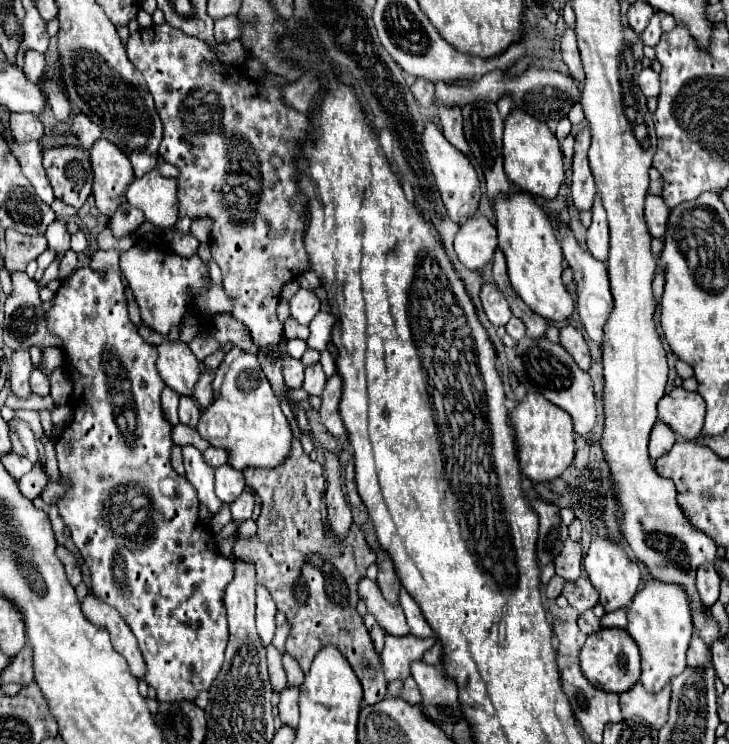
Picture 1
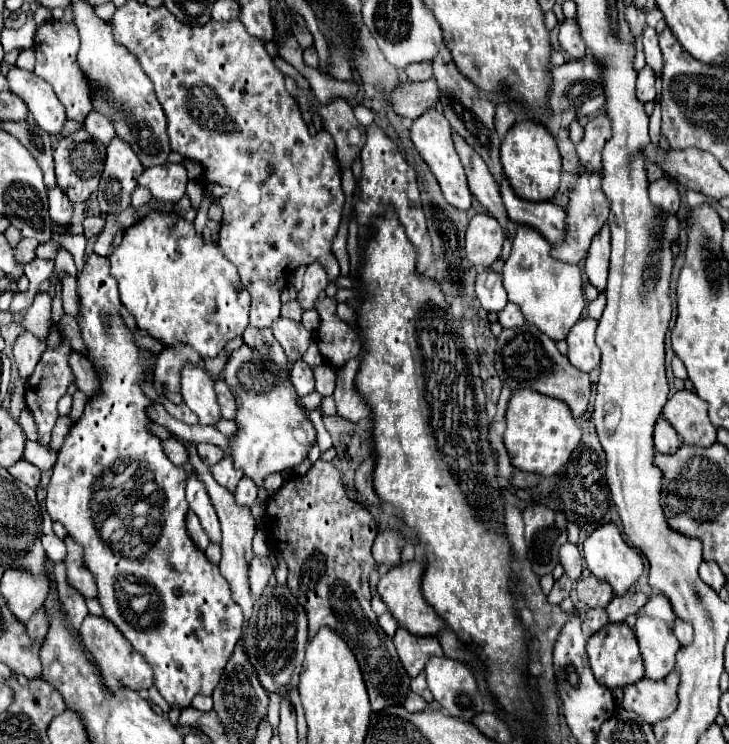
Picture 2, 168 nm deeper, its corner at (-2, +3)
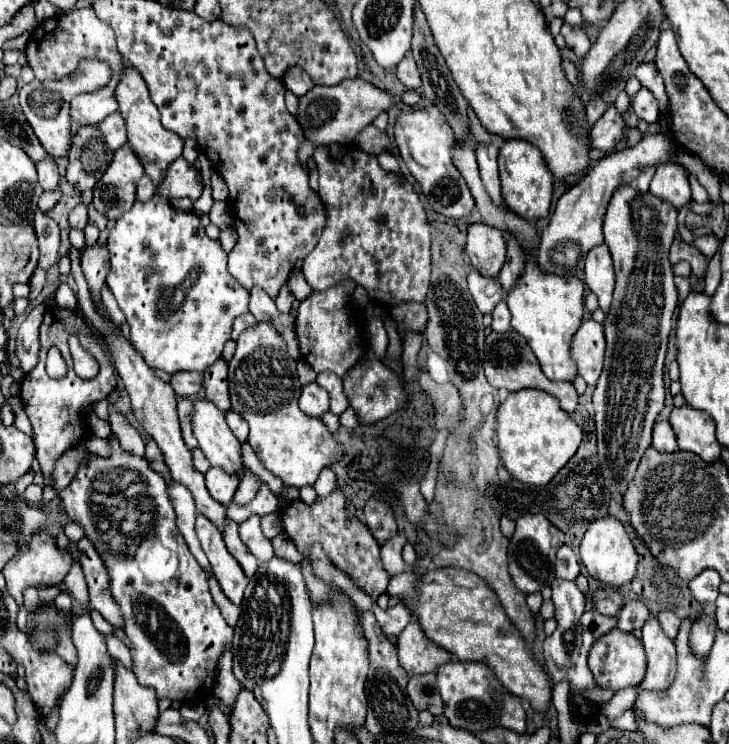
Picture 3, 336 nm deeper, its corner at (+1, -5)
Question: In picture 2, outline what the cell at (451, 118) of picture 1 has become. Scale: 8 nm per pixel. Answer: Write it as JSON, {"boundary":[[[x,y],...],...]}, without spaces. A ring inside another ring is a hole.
{"boundary":[[[454,131],[452,133],[452,139],[454,139],[454,147],[460,155],[460,161],[464,165],[464,171],[466,171],[466,177],[468,177],[468,185],[470,185],[470,191],[474,197],[478,197],[478,201],[490,211],[490,215],[494,215],[498,219],[498,223],[510,231],[510,235],[514,235],[514,229],[516,225],[508,223],[506,219],[506,213],[504,213],[504,205],[500,201],[500,193],[498,193],[498,187],[488,171],[488,167],[484,165],[482,157]]]}

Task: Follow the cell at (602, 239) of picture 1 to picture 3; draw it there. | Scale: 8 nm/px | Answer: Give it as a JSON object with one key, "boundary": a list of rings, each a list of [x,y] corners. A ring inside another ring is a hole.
{"boundary":[[[605,243],[593,247],[585,259],[585,285],[599,297],[599,307],[609,313],[611,295],[615,287],[615,273],[611,255]]]}

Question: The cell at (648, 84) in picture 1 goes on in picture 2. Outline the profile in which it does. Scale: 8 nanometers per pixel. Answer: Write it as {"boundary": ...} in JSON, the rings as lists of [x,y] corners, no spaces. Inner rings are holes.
{"boundary":[[[644,67],[644,69],[638,73],[636,95],[638,95],[638,99],[640,99],[640,101],[644,101],[644,103],[654,101],[654,97],[656,97],[656,87],[654,87],[654,81],[656,81],[656,77],[654,77],[652,69]]]}

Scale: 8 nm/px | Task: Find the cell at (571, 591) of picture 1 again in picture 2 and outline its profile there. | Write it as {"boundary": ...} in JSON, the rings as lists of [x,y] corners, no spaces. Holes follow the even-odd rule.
{"boundary":[[[584,577],[576,583],[576,597],[582,607],[606,607],[614,597],[612,587],[596,577]]]}

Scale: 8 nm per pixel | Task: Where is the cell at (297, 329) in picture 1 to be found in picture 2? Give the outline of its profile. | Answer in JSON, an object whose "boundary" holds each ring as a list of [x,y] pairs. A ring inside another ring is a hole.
{"boundary":[[[294,299],[294,301],[288,301],[282,305],[282,315],[292,319],[292,321],[300,321],[302,319],[302,307],[300,303]]]}

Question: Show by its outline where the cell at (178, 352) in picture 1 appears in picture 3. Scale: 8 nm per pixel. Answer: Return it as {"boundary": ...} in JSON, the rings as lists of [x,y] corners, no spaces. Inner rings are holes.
{"boundary":[[[205,399],[195,401],[193,433],[211,467],[221,467],[225,473],[241,477],[241,443],[233,437],[225,415],[213,403]]]}

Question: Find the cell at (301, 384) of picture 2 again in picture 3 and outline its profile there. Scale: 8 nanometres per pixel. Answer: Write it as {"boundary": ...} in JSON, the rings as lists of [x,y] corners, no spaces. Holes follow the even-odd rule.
{"boundary":[[[309,383],[301,391],[299,407],[309,417],[321,417],[323,413],[329,411],[329,393],[317,383]]]}

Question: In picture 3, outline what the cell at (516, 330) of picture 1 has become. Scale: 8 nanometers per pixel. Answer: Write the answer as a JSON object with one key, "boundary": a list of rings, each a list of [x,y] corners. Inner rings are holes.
{"boundary":[[[499,301],[497,309],[493,309],[491,317],[493,317],[493,323],[491,323],[493,331],[503,333],[503,331],[509,331],[509,329],[511,329],[511,325],[509,325],[509,323],[511,323],[511,313],[509,313],[505,301]]]}

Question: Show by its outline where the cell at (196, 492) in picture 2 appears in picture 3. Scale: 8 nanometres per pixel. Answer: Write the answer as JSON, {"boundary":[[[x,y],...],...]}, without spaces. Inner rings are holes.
{"boundary":[[[197,515],[197,537],[201,541],[201,547],[213,567],[213,573],[221,585],[221,591],[225,597],[241,605],[243,601],[243,591],[249,585],[249,579],[245,577],[245,571],[237,565],[237,559],[227,551],[217,527],[203,515]]]}

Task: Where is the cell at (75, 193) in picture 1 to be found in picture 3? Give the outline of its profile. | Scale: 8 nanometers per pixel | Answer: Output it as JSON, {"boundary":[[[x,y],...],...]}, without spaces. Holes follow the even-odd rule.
{"boundary":[[[99,125],[79,127],[69,149],[69,167],[65,179],[77,191],[93,189],[93,185],[109,167],[111,159],[113,151],[105,145]]]}

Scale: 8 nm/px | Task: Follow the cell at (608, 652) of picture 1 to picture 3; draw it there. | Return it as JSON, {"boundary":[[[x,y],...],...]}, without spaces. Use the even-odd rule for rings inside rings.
{"boundary":[[[613,629],[593,643],[593,647],[589,651],[589,667],[591,667],[591,673],[593,673],[597,685],[617,691],[617,689],[633,687],[633,685],[641,683],[641,679],[645,677],[645,671],[647,671],[647,657],[645,657],[645,649],[643,649],[641,641],[633,633]]]}

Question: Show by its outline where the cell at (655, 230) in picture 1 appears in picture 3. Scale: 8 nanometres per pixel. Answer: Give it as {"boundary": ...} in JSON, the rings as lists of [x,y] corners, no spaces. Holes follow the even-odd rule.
{"boundary":[[[677,163],[659,165],[655,175],[653,175],[653,179],[651,179],[651,189],[649,191],[655,197],[673,203],[677,209],[691,199],[691,189],[689,189],[687,173]]]}

